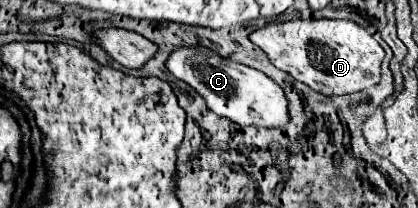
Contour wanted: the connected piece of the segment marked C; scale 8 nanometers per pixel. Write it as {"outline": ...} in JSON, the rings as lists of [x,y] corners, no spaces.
{"outline":[[[206,47],[178,49],[168,57],[166,67],[176,79],[196,89],[206,99],[208,109],[212,109],[220,117],[226,117],[242,127],[252,125],[268,129],[286,129],[290,125],[290,111],[288,111],[290,103],[282,87],[272,79],[268,79],[258,69],[224,59]]]}

